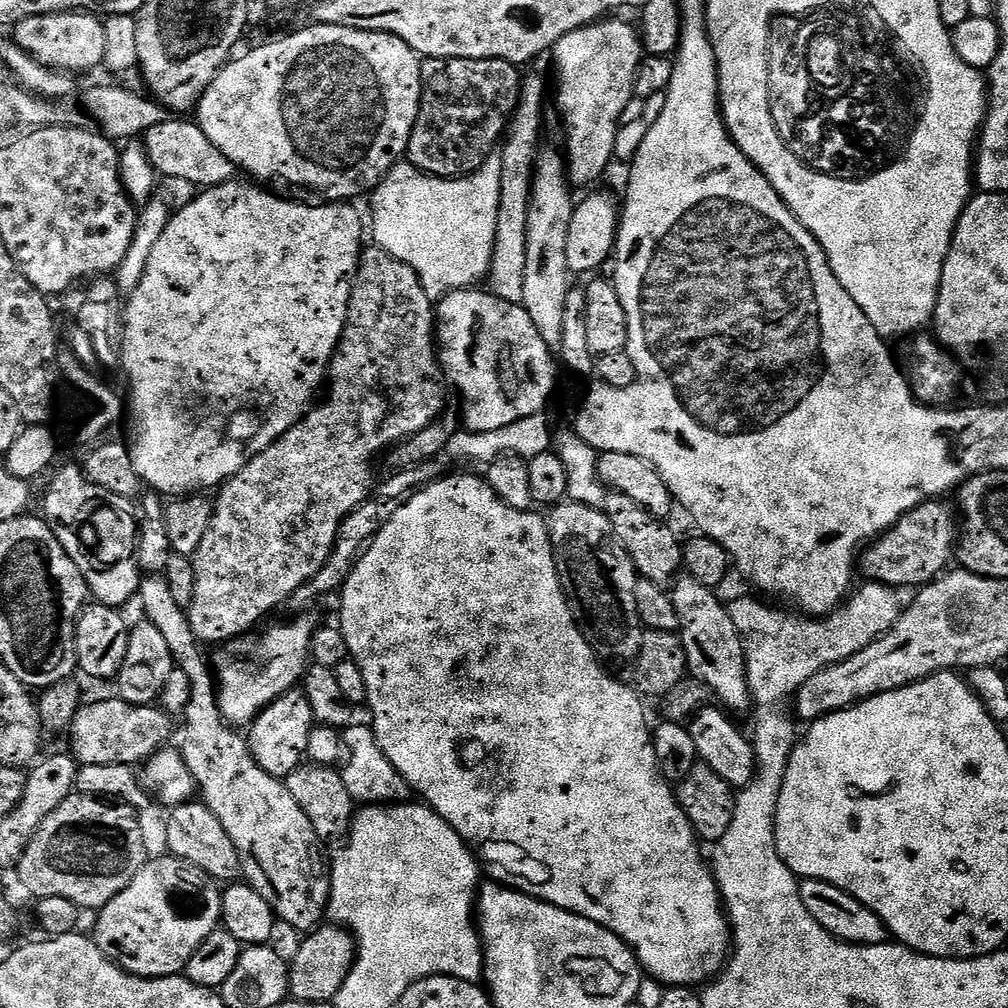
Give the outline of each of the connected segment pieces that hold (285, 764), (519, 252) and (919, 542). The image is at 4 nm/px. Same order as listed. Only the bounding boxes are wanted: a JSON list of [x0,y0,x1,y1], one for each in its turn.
[[246,690,314,778],[486,71,544,305],[858,498,958,590]]

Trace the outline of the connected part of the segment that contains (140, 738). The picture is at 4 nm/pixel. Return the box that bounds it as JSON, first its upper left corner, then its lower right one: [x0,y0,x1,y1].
[66,698,174,766]

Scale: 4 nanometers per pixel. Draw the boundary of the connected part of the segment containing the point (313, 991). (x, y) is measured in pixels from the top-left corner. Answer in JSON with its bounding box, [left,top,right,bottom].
[288,924,357,1003]

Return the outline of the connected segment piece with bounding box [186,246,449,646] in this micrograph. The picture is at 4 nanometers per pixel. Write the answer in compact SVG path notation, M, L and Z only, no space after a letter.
M368 246L361 251L360 265L356 271L356 282L352 285L352 293L350 294L348 321L344 327L340 345L336 347L336 353L332 356L332 364L328 368L326 391L323 393L323 396L325 395L324 401L322 401L322 396L319 402L313 403L302 419L293 428L287 429L283 433L285 436L281 440L274 441L269 448L262 449L257 456L255 453L248 463L244 465L244 468L238 470L238 474L234 474L229 480L224 481L215 493L212 521L198 546L196 555L191 557L196 581L194 582L192 605L186 610L194 634L205 645L216 644L215 646L220 646L225 642L231 642L251 633L248 631L267 612L272 611L279 604L283 605L297 589L301 588L303 584L308 584L318 574L318 570L322 570L322 566L330 558L342 522L359 504L363 504L365 500L373 495L374 485L377 480L376 472L372 469L372 463L375 462L376 455L384 451L384 453L387 453L402 441L409 440L414 434L426 430L426 426L437 423L440 417L445 415L444 403L448 400L449 389L446 387L446 373L438 355L436 317L434 301L426 294L418 274L414 274L414 270L410 270L410 266L406 266L406 262L394 258L394 254L390 254L385 248L379 246Z

